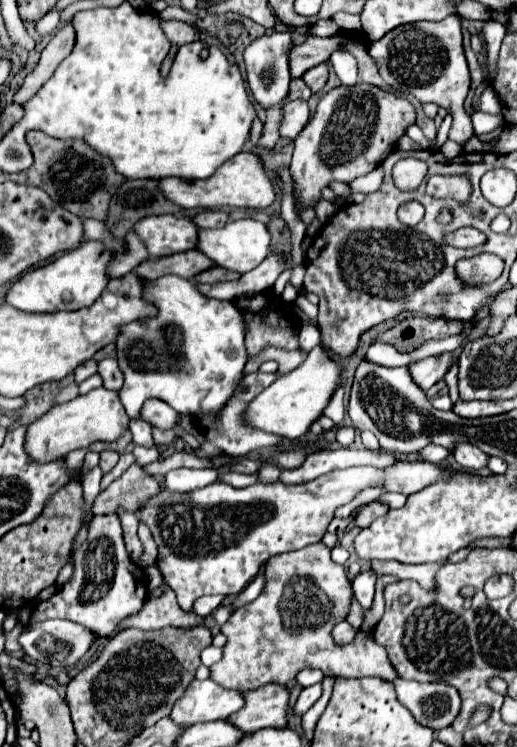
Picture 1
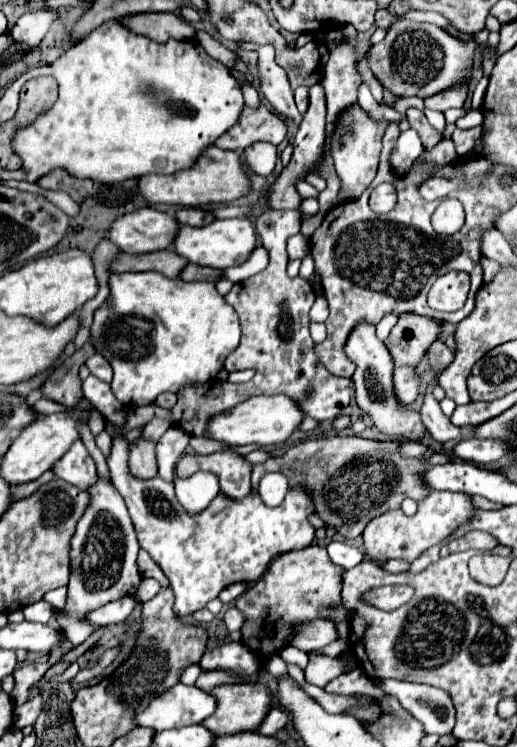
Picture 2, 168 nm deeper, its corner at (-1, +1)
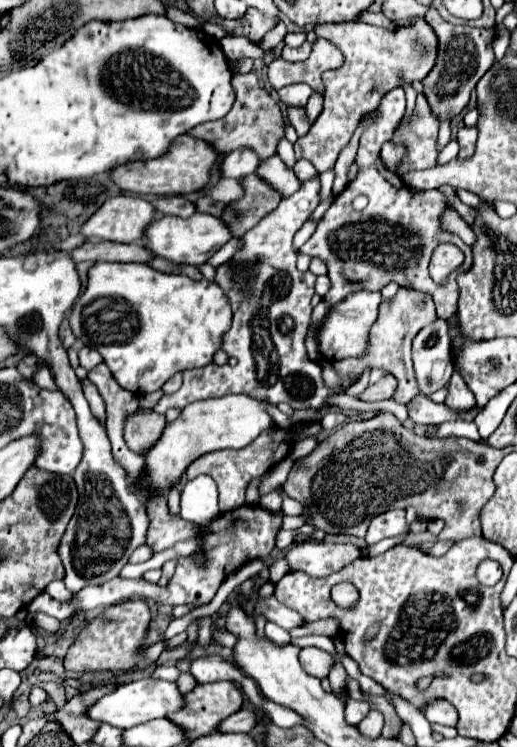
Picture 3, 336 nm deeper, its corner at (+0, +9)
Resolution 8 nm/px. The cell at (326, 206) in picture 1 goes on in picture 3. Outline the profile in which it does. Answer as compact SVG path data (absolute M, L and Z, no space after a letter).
M272 155L270 159L262 161L260 169L256 169L256 175L260 175L262 179L268 179L268 183L272 187L276 187L284 197L296 193L302 185L302 181L294 175L292 169L288 169L282 159L278 155Z

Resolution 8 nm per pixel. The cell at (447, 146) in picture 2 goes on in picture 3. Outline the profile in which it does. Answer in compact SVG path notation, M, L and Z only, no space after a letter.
M418 95L412 121L406 123L406 119L404 119L400 123L396 135L392 137L394 141L404 143L408 147L408 153L398 171L400 177L414 169L436 167L436 163L438 163L438 127L440 127L440 121L432 113L426 97Z

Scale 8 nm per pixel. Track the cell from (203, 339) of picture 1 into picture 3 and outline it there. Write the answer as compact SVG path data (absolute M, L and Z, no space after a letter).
M96 263L88 271L84 295L74 303L70 325L84 345L96 349L116 383L132 393L158 391L166 379L182 369L206 367L222 347L222 337L232 325L232 307L224 291L206 279L194 281L183 274L168 274L144 263Z

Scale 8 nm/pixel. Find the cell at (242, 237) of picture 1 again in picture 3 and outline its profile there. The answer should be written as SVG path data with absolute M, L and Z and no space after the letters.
M196 213L196 215L188 217L188 219L164 215L164 217L158 217L148 227L148 233L144 237L144 245L154 255L170 259L174 263L202 265L202 263L206 263L214 255L214 251L218 251L230 239L232 239L232 231L220 217L214 217L214 215L208 215L208 213Z

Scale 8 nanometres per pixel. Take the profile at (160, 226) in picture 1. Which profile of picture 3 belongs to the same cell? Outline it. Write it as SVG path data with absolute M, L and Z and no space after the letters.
M120 195L116 199L108 199L88 223L82 227L82 235L88 239L106 239L114 243L140 243L144 239L144 231L154 221L156 209L140 199Z

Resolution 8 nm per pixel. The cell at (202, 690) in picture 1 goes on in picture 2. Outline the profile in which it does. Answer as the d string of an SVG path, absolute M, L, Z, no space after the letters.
M177 683L163 695L157 695L157 699L151 699L151 703L135 715L135 725L137 727L149 727L155 731L163 729L175 729L175 727L185 727L185 725L195 725L213 715L217 701L197 689L197 687L187 687L183 683Z

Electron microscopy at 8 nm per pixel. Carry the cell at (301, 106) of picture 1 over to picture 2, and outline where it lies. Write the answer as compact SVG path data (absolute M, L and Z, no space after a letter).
M263 103L257 109L245 105L239 121L225 135L217 139L215 147L237 151L237 149L247 149L257 141L279 145L285 139L285 135L287 135L285 119L277 117Z

